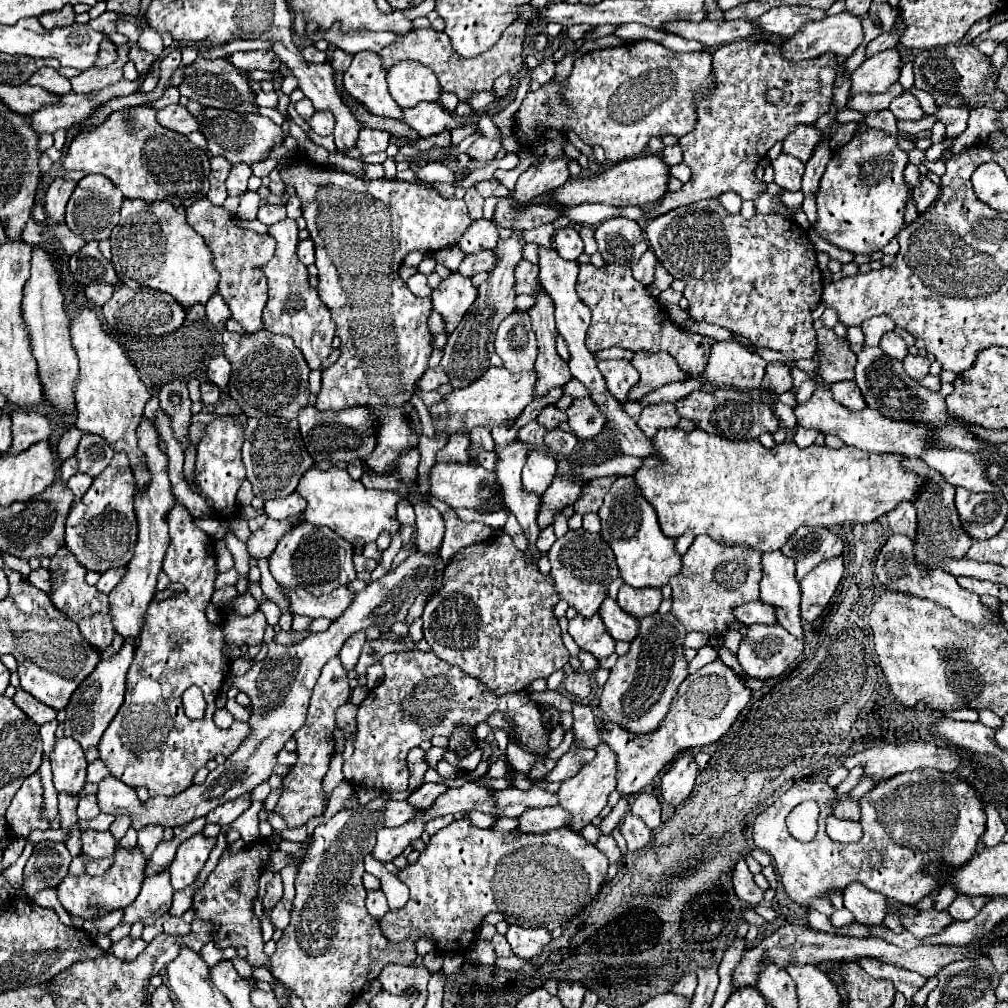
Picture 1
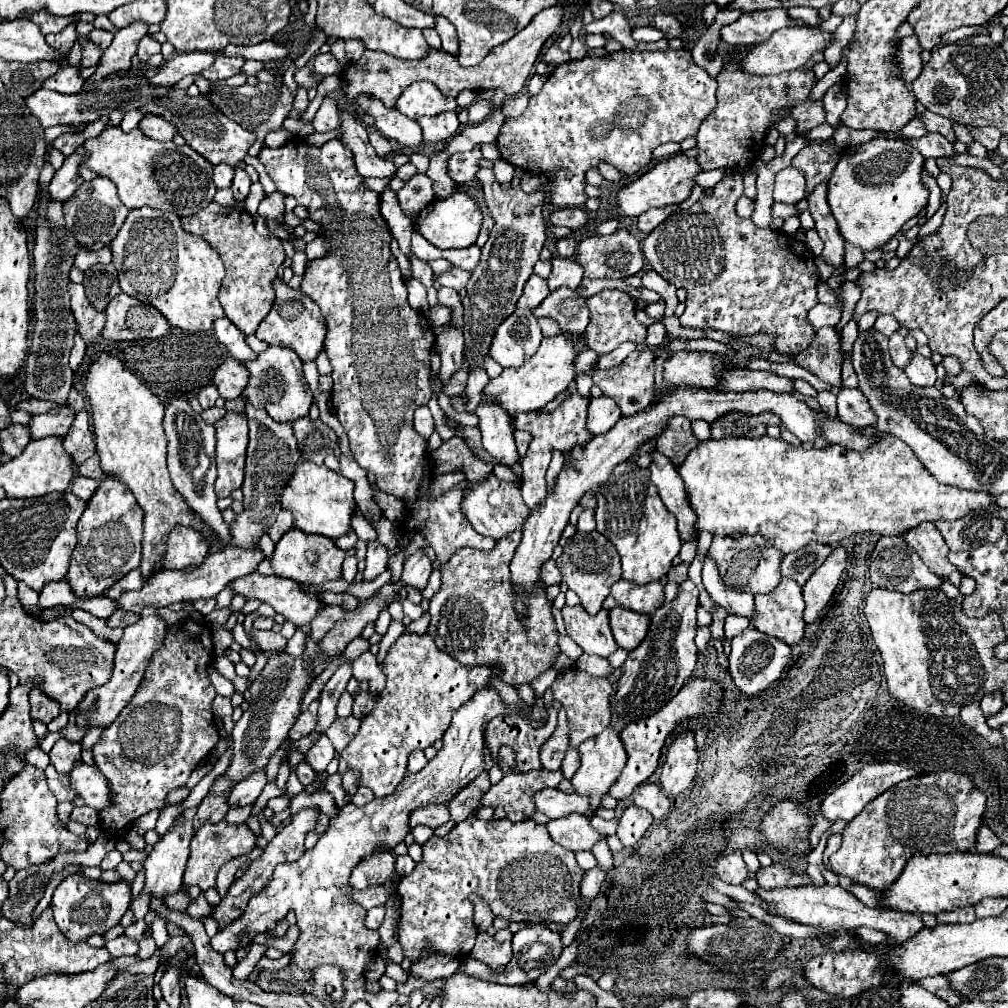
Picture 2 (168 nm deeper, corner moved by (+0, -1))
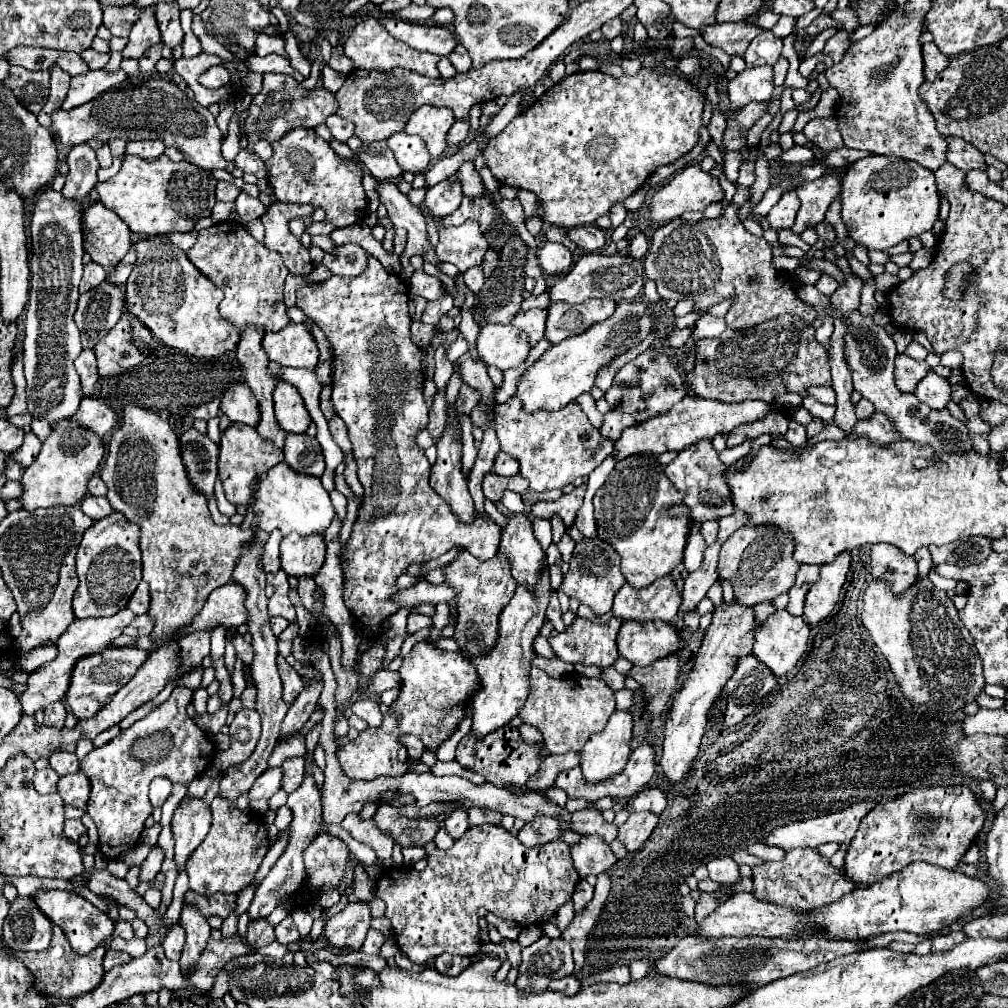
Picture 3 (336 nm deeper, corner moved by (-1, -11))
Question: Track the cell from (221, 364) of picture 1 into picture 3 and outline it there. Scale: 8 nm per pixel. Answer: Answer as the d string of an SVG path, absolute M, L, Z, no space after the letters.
M232 383L228 387L228 391L222 395L220 409L234 423L244 423L244 425L256 427L260 421L258 399L248 389L246 383Z

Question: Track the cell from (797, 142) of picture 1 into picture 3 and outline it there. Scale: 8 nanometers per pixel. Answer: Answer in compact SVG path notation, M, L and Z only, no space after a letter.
M826 173L816 181L806 181L804 185L800 185L796 193L802 205L798 209L792 233L800 237L804 229L822 223L824 213L830 207L832 199L838 195L838 191L840 191L840 175L836 173Z

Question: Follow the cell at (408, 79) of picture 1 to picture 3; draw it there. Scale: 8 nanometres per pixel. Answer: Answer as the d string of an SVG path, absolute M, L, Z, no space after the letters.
M424 105L410 117L404 131L408 135L422 137L432 159L438 159L446 149L446 135L452 125L454 125L454 113L450 113L450 109Z

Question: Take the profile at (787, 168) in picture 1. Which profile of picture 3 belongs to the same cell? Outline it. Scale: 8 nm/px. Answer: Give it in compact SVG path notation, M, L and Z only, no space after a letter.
M788 191L780 197L780 201L770 209L770 213L766 215L770 229L774 231L782 231L782 229L790 229L794 225L794 217L798 211L798 197L794 191Z

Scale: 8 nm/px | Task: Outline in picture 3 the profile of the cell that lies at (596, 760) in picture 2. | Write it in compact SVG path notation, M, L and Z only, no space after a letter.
M614 711L602 733L592 735L582 749L582 771L590 783L604 781L620 773L630 757L632 715L628 711Z

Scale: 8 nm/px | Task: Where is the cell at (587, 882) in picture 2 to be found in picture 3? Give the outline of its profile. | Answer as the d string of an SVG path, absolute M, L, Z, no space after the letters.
M580 881L578 885L576 885L576 891L574 891L574 895L572 895L572 901L574 901L574 907L576 907L576 911L578 909L584 909L584 905L586 905L586 901L590 901L590 897L592 897L592 885L588 885L586 881Z

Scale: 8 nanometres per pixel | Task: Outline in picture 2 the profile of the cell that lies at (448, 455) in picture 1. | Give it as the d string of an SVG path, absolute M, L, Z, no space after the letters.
M471 367L467 381L465 391L468 402L465 405L465 411L467 411L467 413L473 413L481 402L481 391L488 383L489 377L484 369L479 369L479 367Z

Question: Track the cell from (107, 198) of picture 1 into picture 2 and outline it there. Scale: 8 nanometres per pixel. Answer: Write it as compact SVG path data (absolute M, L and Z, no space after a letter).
M95 177L89 183L83 183L65 203L63 203L63 215L65 215L65 225L67 229L75 235L75 239L81 245L93 245L97 241L101 243L111 243L111 239L117 235L121 225L127 219L125 205L121 203L117 195L117 187L113 181L105 177Z

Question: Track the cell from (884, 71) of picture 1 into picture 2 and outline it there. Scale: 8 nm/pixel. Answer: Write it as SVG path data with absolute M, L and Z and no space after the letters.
M903 37L899 43L897 43L897 53L895 53L895 59L897 59L897 67L899 67L899 77L907 83L913 83L917 79L917 75L921 73L921 47L919 43L911 37Z

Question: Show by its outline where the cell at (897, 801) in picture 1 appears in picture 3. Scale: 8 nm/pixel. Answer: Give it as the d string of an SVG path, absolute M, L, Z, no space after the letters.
M954 785L954 787L924 787L924 789L914 789L898 799L892 799L888 803L876 805L860 823L850 849L846 853L846 865L844 873L852 877L854 883L870 885L880 881L882 877L888 877L912 861L926 861L930 865L938 865L944 869L956 869L958 861L962 855L968 851L972 845L974 837L982 829L984 823L984 811L978 807L976 797L972 791L964 785Z

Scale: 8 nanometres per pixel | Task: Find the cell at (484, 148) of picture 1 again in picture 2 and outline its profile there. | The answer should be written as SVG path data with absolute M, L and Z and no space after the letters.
M475 145L471 151L461 151L449 157L449 167L447 173L457 185L465 185L475 179L479 171L479 161L483 159L481 145Z

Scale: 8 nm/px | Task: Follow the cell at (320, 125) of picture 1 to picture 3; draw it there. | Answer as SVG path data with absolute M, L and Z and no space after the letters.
M338 115L328 117L328 119L326 119L326 125L328 125L332 137L334 137L336 141L340 141L340 143L346 143L346 141L354 135L354 125L352 125L350 121L338 117Z

